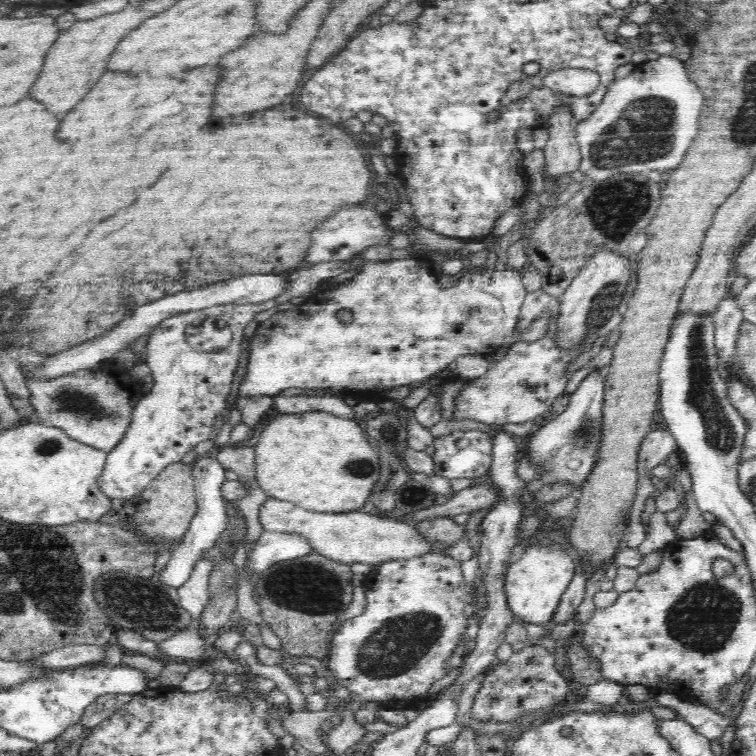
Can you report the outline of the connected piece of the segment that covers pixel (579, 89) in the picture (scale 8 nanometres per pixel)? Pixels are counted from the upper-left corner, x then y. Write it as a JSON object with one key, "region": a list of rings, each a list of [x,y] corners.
{"region":[[[578,67],[552,72],[543,79],[542,84],[554,92],[585,98],[595,92],[599,79],[596,72]]]}

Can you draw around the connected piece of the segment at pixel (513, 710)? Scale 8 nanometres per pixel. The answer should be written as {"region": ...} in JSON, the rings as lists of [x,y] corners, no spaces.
{"region":[[[541,645],[526,646],[506,662],[498,662],[484,676],[484,682],[470,708],[470,718],[476,721],[520,721],[533,710],[565,702],[570,679],[564,678],[555,668],[555,654]]]}

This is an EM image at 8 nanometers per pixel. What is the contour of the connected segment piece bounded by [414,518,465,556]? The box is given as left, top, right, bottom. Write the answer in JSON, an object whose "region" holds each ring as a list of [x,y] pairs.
{"region":[[[430,518],[415,523],[414,526],[427,542],[433,544],[435,553],[442,556],[446,556],[446,550],[465,536],[464,526],[456,524],[453,518]]]}

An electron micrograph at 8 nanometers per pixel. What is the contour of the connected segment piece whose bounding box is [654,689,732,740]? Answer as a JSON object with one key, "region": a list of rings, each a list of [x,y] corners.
{"region":[[[664,689],[654,693],[659,706],[673,709],[676,714],[691,724],[695,731],[711,740],[720,738],[724,730],[730,726],[731,713],[718,713],[706,705],[689,703]]]}

